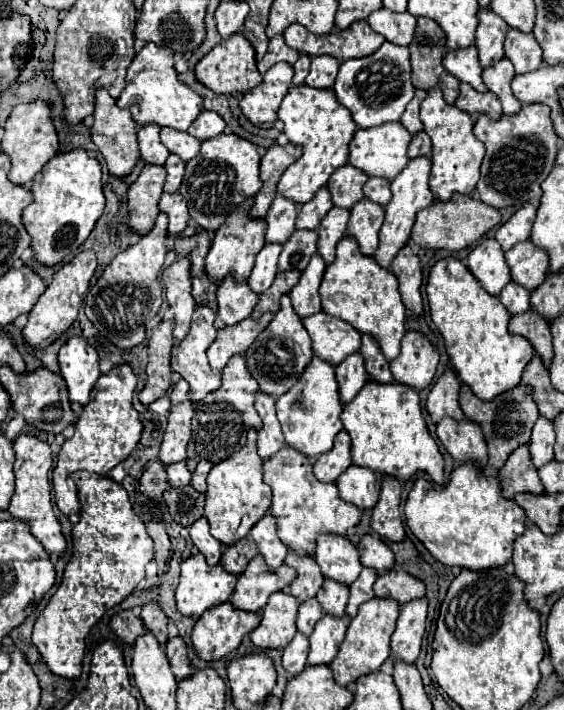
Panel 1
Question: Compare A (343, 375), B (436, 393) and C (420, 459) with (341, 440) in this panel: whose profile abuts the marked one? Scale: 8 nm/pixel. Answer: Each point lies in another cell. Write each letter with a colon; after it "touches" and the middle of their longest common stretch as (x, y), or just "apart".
A: apart
B: apart
C: touches (350, 442)

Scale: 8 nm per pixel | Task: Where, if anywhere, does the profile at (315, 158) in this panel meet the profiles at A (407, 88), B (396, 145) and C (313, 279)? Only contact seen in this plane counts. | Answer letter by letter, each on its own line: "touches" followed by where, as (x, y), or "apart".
A: touches (344, 106)
B: touches (350, 143)
C: apart

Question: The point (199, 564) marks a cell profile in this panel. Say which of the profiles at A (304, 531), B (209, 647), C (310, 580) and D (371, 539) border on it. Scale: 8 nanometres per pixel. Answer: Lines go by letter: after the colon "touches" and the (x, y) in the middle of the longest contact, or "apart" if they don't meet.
A: apart
B: touches (213, 606)
C: apart
D: apart

